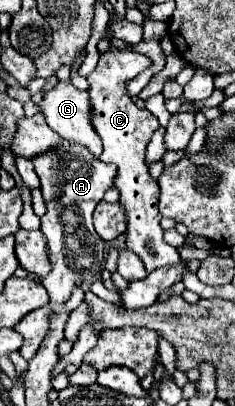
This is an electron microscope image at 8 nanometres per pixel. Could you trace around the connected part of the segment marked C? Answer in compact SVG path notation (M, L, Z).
M114 48L100 52L100 60L96 70L92 70L88 78L88 94L90 94L90 122L94 122L94 130L102 138L104 150L100 160L116 164L118 178L114 178L114 188L120 192L120 206L126 212L128 228L126 228L126 246L140 256L146 266L146 272L152 272L160 266L174 266L180 262L176 248L164 242L164 230L160 226L160 212L158 212L158 182L150 176L146 164L146 146L154 130L160 128L156 116L146 108L138 108L132 98L128 96L126 84L136 78L142 70L150 68L152 62L148 56L134 52L132 48Z

